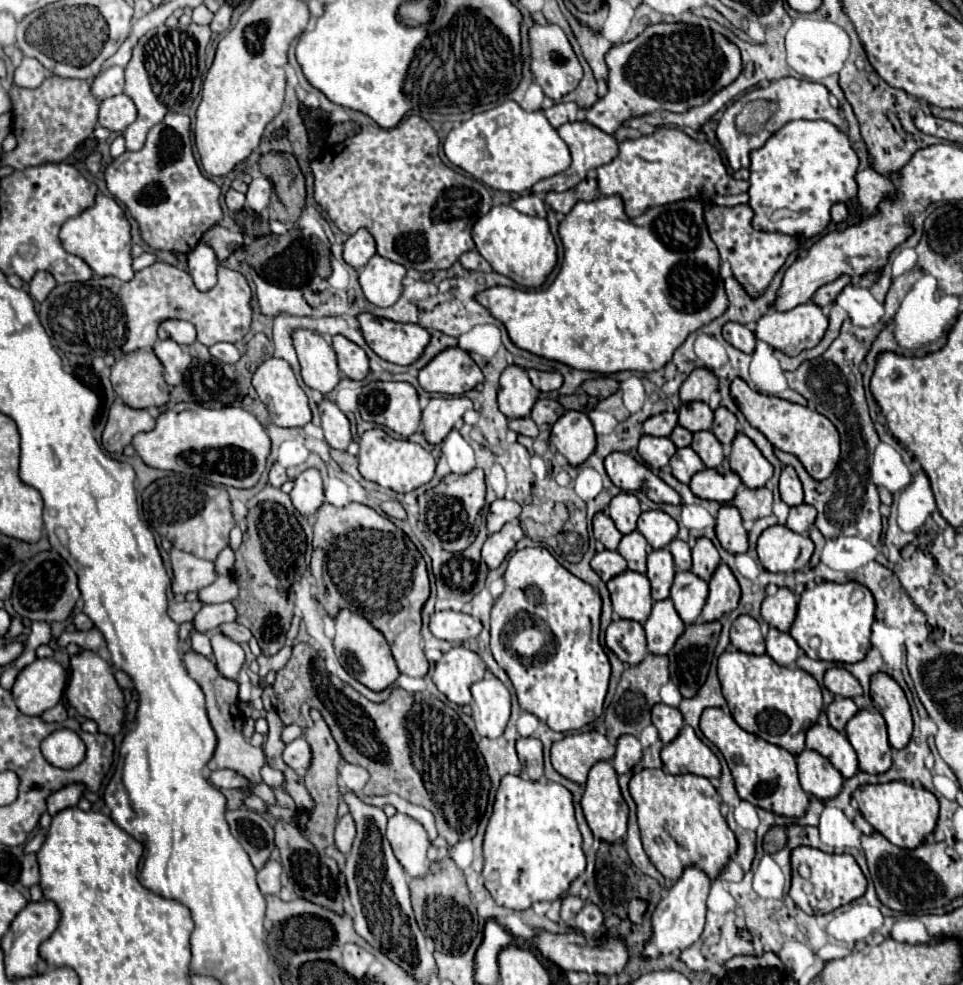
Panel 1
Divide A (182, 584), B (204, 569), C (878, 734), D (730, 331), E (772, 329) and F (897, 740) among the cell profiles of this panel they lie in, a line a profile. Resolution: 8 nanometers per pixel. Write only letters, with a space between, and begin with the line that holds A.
A B
C
D
E
F

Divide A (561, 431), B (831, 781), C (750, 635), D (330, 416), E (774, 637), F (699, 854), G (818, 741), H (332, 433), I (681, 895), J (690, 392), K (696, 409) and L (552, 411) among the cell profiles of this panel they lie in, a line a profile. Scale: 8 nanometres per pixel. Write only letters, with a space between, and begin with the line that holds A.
A
B
C
D H
E
F
G
I
J
K
L

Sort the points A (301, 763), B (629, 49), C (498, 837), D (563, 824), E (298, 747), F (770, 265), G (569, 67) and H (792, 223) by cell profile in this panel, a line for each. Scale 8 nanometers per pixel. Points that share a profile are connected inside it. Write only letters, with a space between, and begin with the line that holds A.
A E
B
C D
F
G
H

